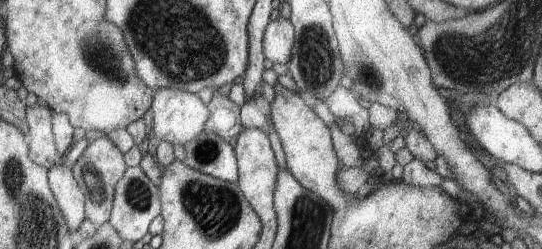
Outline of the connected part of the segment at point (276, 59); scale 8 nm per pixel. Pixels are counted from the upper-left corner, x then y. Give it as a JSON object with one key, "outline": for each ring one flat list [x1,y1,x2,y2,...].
{"outline":[[277,18,269,22,262,37,264,59,270,63,286,63,291,53,294,29,288,19]]}

